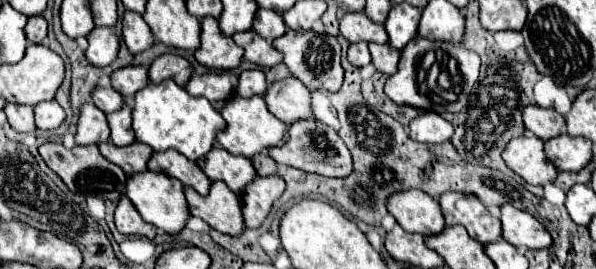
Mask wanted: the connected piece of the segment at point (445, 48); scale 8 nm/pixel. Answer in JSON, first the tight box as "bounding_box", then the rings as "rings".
{"bounding_box":[385,38,479,114],"rings":[[[413,38],[403,50],[397,74],[389,76],[385,84],[385,94],[397,102],[421,110],[431,110],[437,114],[461,112],[479,76],[479,56],[471,50],[457,48],[447,42],[433,42],[427,38]]]}

